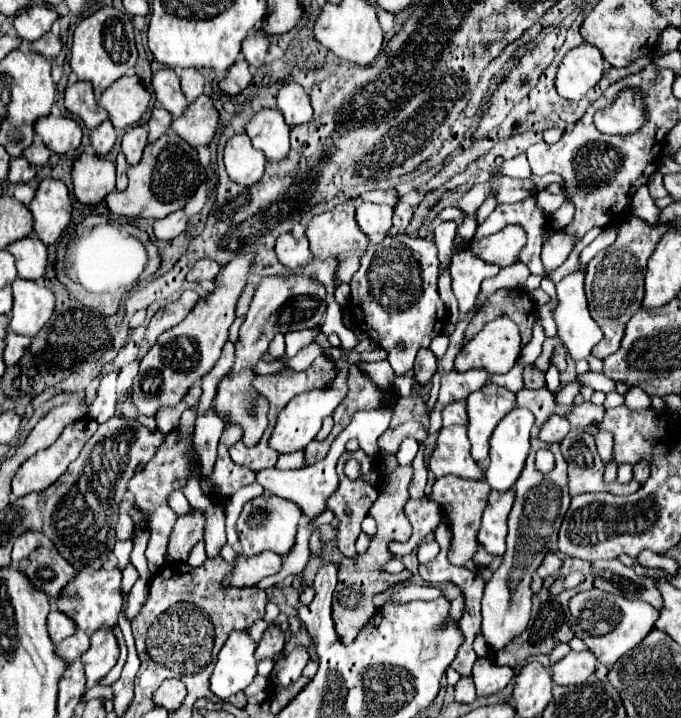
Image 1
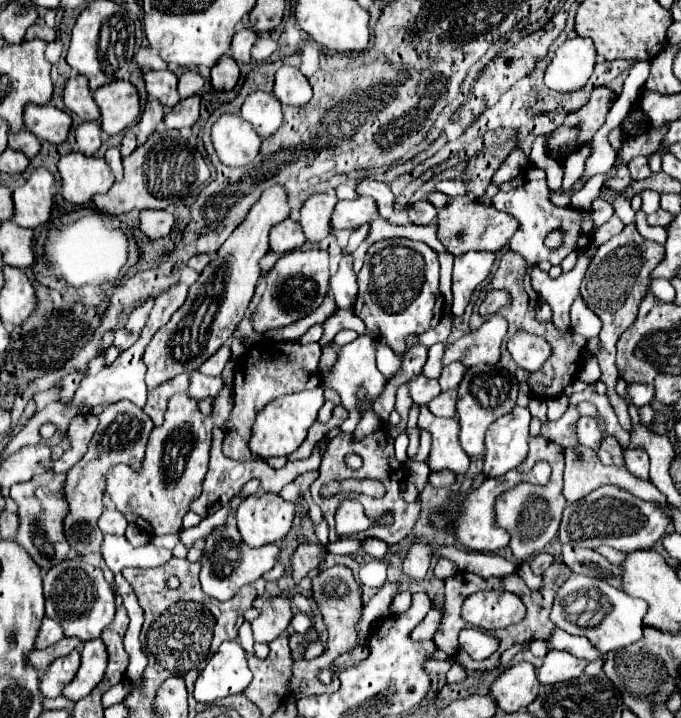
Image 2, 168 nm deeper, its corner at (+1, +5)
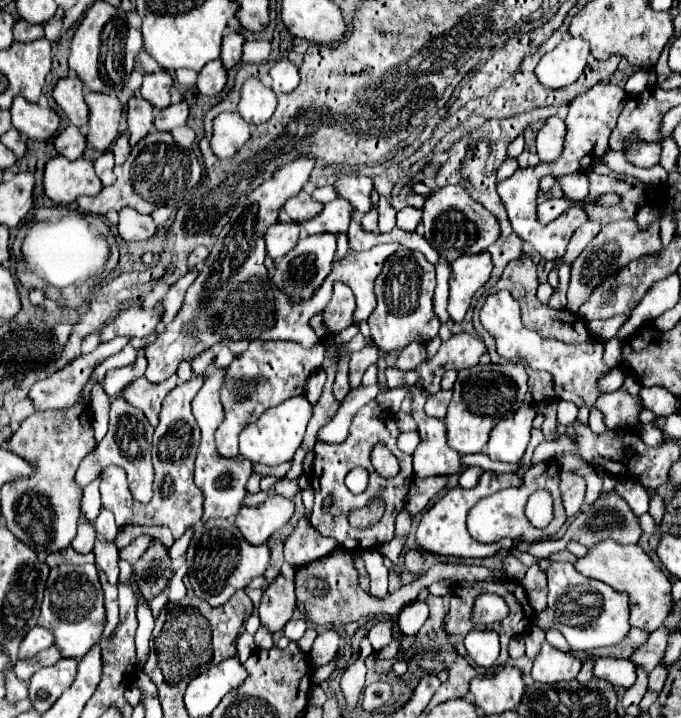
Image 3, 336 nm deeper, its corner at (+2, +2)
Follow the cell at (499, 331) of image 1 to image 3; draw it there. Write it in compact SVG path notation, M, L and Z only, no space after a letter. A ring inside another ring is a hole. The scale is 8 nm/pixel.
M454 334L450 340L442 342L440 350L430 360L424 360L420 366L420 376L424 380L424 388L434 394L438 392L440 378L446 370L460 371L478 364L480 356L486 352L486 346L480 338L470 334Z

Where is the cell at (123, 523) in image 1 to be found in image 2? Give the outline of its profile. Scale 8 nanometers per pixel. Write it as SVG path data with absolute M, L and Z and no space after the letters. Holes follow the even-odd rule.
M105 509L101 519L99 519L99 527L103 533L109 533L109 535L125 535L127 519L119 511Z

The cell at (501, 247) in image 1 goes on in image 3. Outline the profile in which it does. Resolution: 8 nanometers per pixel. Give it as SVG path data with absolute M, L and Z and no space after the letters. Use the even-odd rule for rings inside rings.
M458 184L438 188L430 196L426 196L426 202L422 206L422 222L424 238L448 262L454 262L458 256L464 254L478 254L494 244L500 236L500 226L494 214L490 214L482 204L472 200L468 192Z

